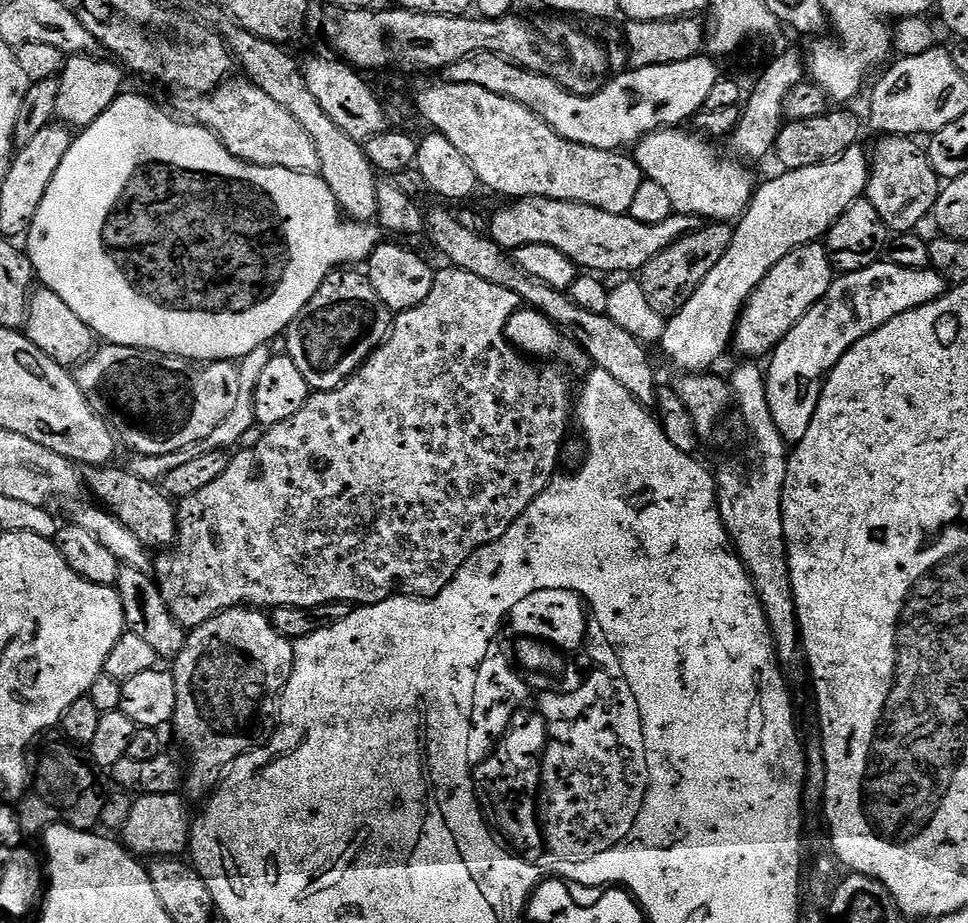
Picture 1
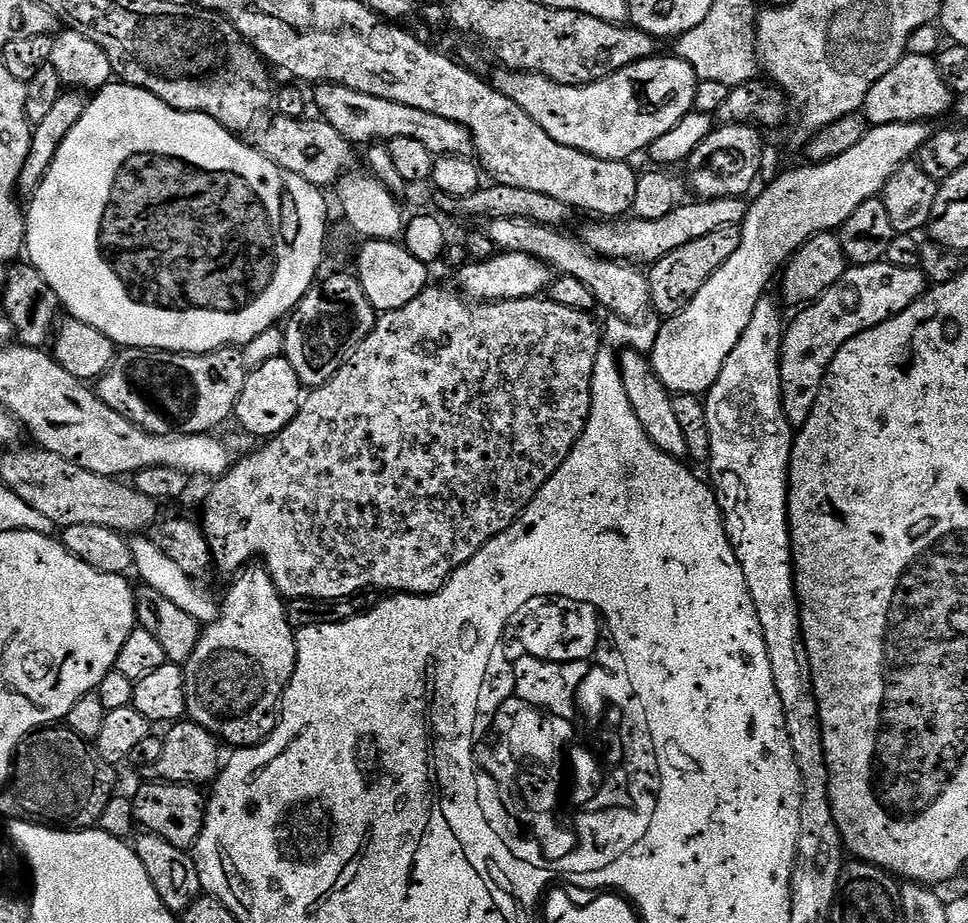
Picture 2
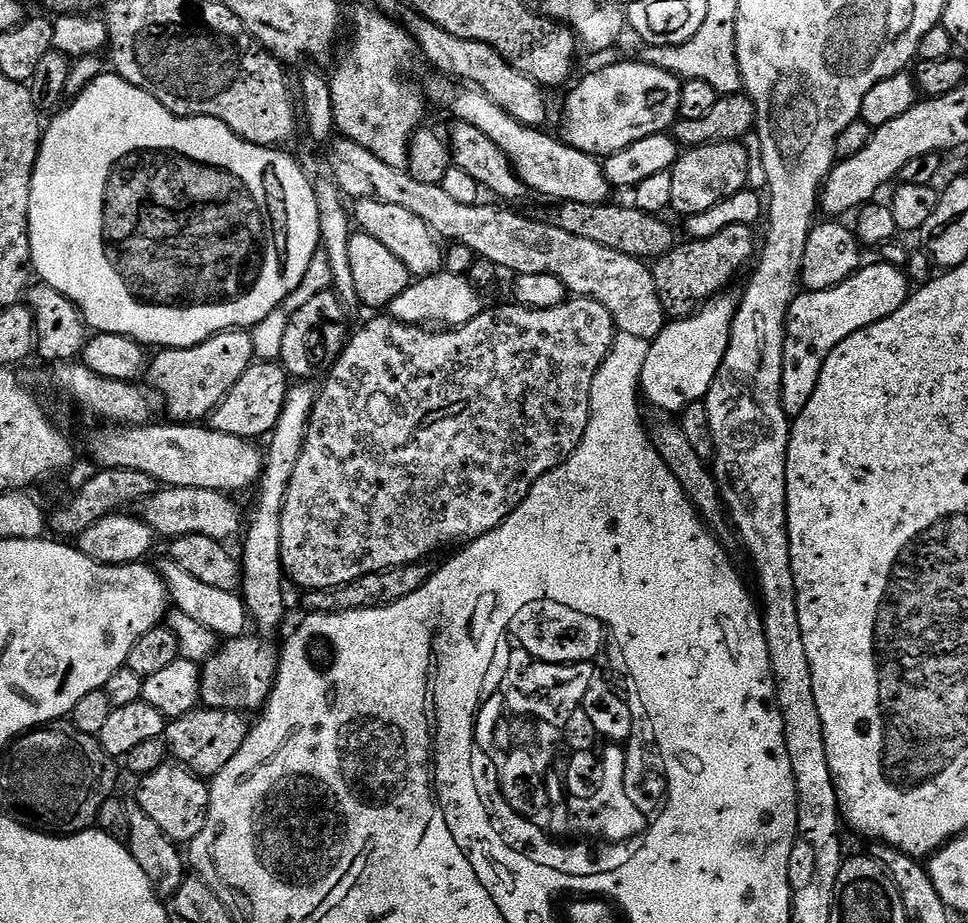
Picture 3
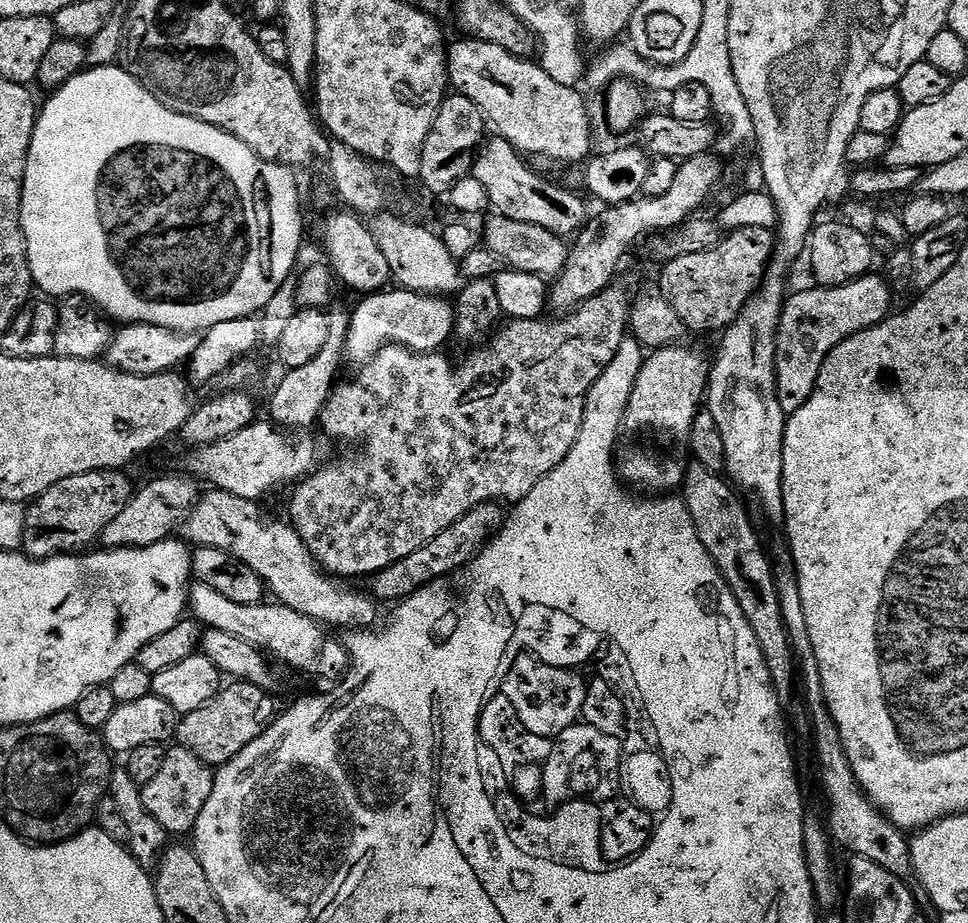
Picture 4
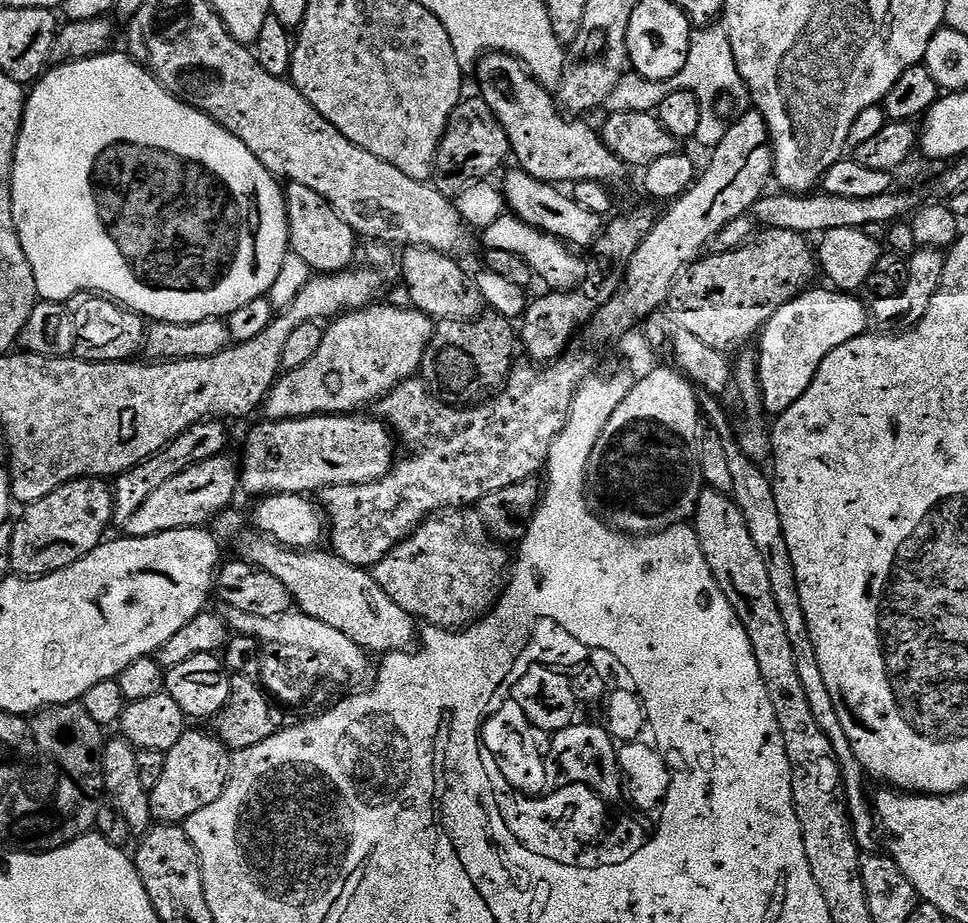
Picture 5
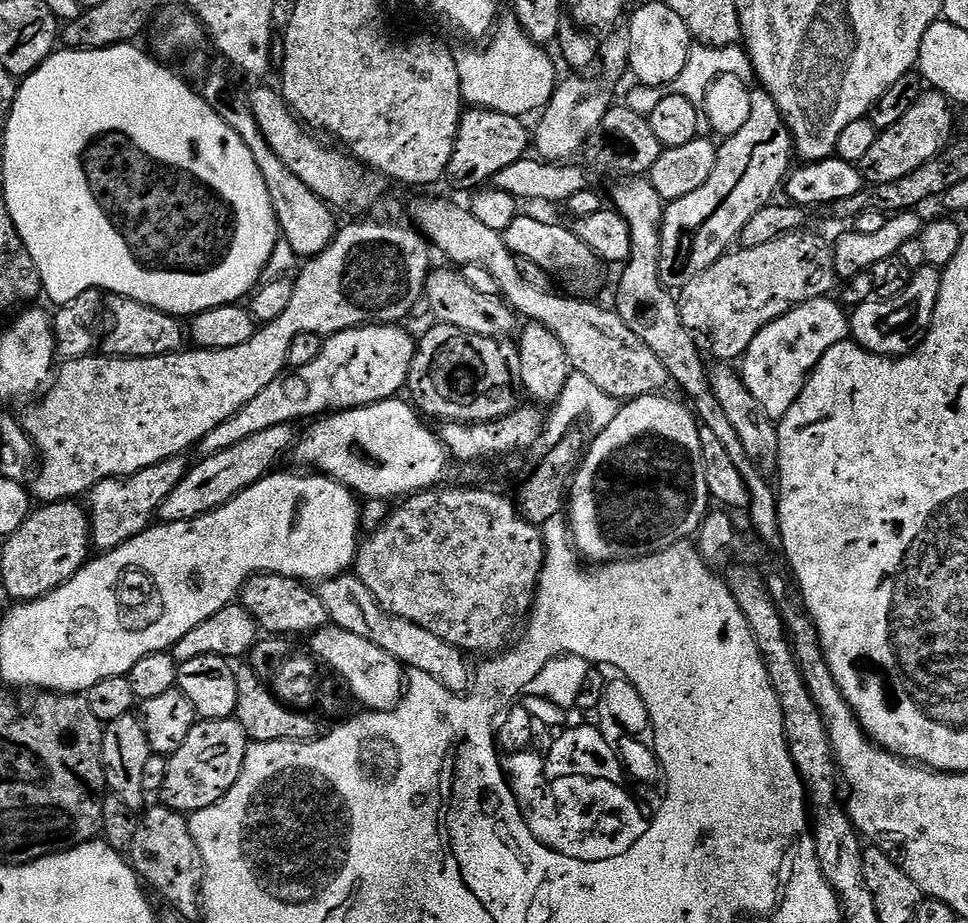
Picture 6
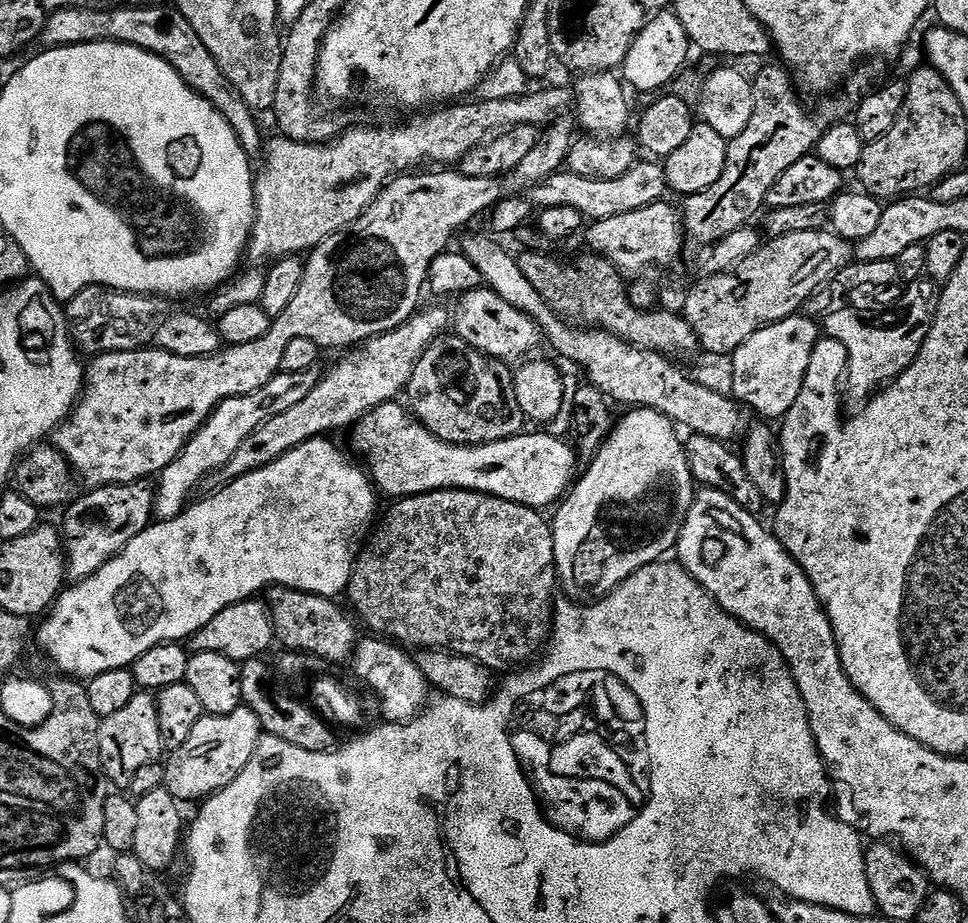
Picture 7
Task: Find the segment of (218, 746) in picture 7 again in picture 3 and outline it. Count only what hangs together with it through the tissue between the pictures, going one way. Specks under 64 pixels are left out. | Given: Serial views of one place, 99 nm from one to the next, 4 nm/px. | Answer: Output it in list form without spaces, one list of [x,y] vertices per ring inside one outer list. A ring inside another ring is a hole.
[[[169,762],[158,770],[139,777],[140,789],[134,796],[135,803],[140,805],[152,821],[177,845],[187,845],[198,834],[202,834],[202,826],[206,826],[208,807],[210,806],[209,785],[199,776],[195,776],[189,768],[182,764]]]

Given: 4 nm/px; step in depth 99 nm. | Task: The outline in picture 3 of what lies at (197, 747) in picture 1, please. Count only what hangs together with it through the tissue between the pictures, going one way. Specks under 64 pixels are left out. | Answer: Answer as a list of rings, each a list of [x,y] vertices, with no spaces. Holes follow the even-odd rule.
[[[296,382],[288,389],[286,406],[282,406],[282,414],[278,418],[274,430],[270,433],[270,439],[267,441],[267,443],[269,442],[268,452],[266,448],[264,470],[261,472],[258,481],[260,493],[256,496],[256,509],[253,510],[252,520],[250,516],[250,523],[242,536],[244,556],[239,557],[242,569],[242,599],[244,607],[248,609],[249,617],[255,623],[257,620],[264,628],[276,628],[284,620],[284,584],[286,585],[286,577],[284,575],[284,563],[282,562],[282,546],[280,545],[282,542],[282,510],[286,506],[286,498],[290,490],[290,478],[294,478],[294,466],[298,466],[298,454],[302,454],[302,446],[306,442],[306,434],[308,433],[310,414],[314,410],[314,402],[318,395],[317,389],[315,387],[312,389],[308,384],[311,383]],[[245,634],[223,641],[215,653],[202,664],[200,669],[200,704],[206,708],[217,708],[227,712],[242,712],[252,714],[252,711],[263,709],[268,702],[268,696],[276,684],[278,669],[278,652],[264,640],[259,640],[253,634]]]

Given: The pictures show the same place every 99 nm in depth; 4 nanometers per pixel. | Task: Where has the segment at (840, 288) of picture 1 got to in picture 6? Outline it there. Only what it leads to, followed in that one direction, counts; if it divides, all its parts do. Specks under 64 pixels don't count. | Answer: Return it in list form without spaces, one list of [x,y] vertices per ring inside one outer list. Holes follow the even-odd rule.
[[[821,298],[790,309],[782,318],[767,324],[744,351],[738,364],[740,377],[772,420],[778,422],[798,402],[798,394],[802,394],[813,370],[822,362],[822,354],[849,339],[849,313],[837,304],[832,298]]]

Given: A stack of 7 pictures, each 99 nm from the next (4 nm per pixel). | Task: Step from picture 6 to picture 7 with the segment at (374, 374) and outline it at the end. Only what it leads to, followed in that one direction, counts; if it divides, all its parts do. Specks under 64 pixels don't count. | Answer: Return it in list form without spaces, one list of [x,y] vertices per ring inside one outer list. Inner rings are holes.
[[[313,370],[311,372],[277,372],[266,386],[254,390],[254,394],[242,394],[238,398],[226,398],[214,409],[206,418],[199,430],[186,442],[186,446],[166,466],[161,470],[158,479],[155,481],[156,489],[156,511],[154,513],[157,521],[169,520],[178,513],[183,512],[186,505],[193,499],[192,491],[207,478],[211,472],[219,473],[226,465],[232,461],[238,446],[258,430],[270,418],[278,414],[283,414],[286,410],[291,410],[314,390],[314,386],[319,382],[321,373]]]

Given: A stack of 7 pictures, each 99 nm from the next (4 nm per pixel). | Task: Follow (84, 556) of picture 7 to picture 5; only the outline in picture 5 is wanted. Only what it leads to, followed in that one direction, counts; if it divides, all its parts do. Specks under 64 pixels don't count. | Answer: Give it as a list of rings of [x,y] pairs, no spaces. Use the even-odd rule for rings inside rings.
[[[220,418],[198,422],[182,434],[178,434],[178,438],[171,440],[161,452],[155,452],[150,459],[138,462],[138,466],[134,466],[129,472],[122,472],[115,477],[111,485],[112,524],[122,526],[130,522],[130,518],[142,507],[142,502],[146,502],[146,498],[150,498],[154,490],[159,490],[166,482],[166,478],[174,478],[174,474],[182,474],[182,470],[190,466],[221,455],[228,444],[228,432],[224,429],[224,424],[225,421]]]

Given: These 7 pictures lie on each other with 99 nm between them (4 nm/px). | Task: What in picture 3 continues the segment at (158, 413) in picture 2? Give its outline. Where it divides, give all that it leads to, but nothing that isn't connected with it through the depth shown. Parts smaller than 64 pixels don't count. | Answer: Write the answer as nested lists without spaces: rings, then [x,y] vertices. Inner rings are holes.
[[[233,330],[231,332],[219,332],[216,336],[211,336],[208,340],[203,340],[200,344],[195,344],[189,348],[165,348],[155,353],[157,356],[151,357],[146,368],[146,380],[149,380],[158,391],[164,395],[164,408],[168,411],[167,419],[177,424],[196,424],[203,418],[211,417],[212,411],[219,406],[222,398],[234,390],[234,382],[246,374],[246,370],[257,359],[252,333],[248,330]]]

